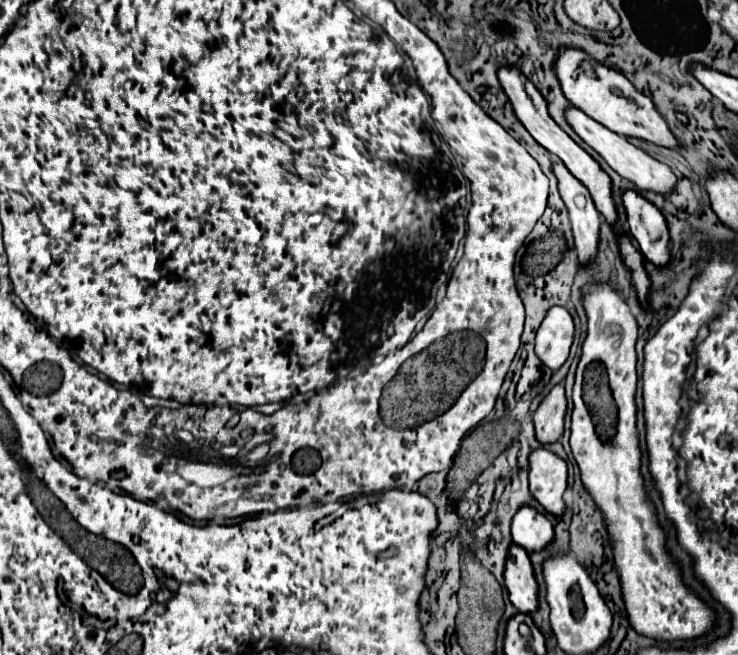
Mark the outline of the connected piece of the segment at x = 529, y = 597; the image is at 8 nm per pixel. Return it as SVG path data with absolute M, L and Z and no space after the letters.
M519 544L509 546L509 556L505 562L505 586L509 590L511 604L523 612L535 612L537 610L537 582L533 576L533 568L529 562L527 550Z

